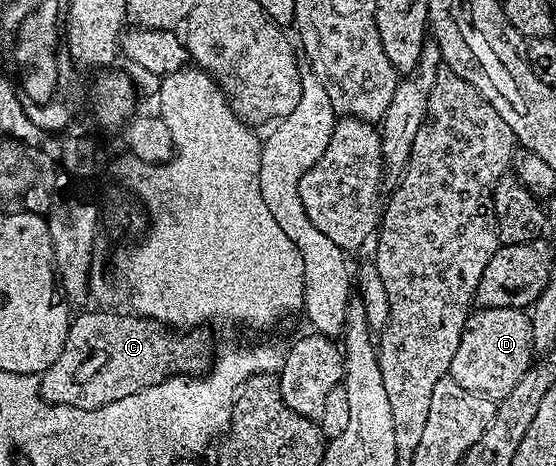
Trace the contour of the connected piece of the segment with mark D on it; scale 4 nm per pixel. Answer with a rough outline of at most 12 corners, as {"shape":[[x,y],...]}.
{"shape":[[512,306],[468,315],[448,377],[499,400],[533,361]]}

